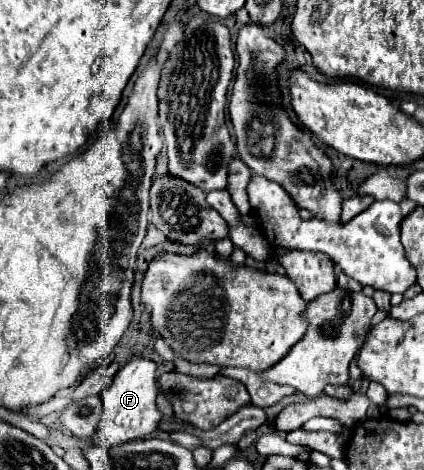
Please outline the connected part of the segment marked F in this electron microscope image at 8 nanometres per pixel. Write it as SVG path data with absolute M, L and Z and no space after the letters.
M130 355L124 367L116 373L114 381L106 387L101 399L106 411L104 419L100 423L100 429L94 437L98 447L114 447L132 439L144 439L150 433L158 429L158 423L162 419L156 397L160 389L156 383L156 363L152 359L144 359L140 355Z

